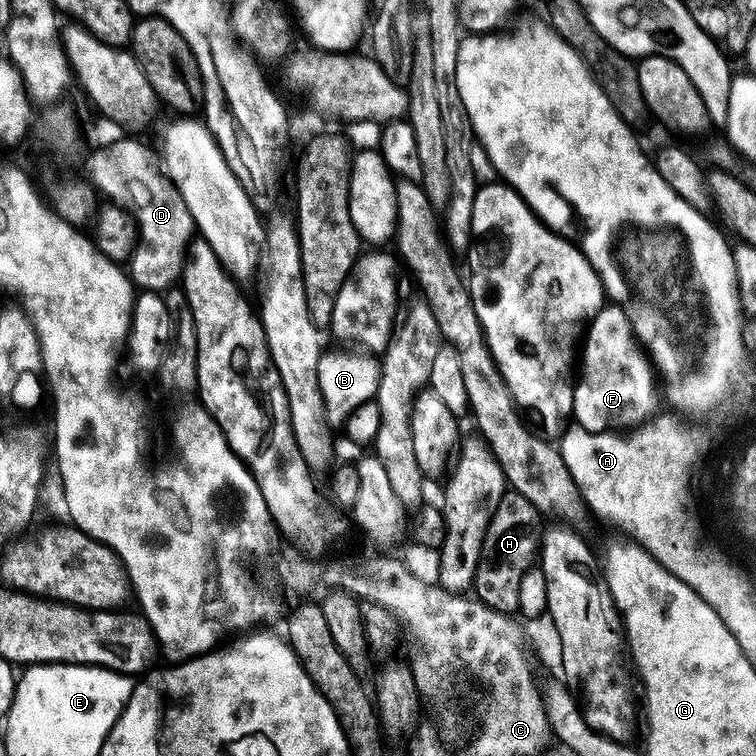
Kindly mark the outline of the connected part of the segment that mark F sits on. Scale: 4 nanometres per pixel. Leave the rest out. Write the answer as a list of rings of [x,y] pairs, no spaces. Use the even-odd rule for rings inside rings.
[[[620,306],[601,308],[582,337],[578,379],[572,390],[571,419],[591,432],[628,430],[645,423],[656,408],[656,384],[647,359],[632,331],[629,313]]]

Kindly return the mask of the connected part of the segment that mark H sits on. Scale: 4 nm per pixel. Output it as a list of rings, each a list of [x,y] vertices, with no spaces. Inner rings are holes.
[[[508,490],[495,501],[488,517],[488,527],[485,530],[480,554],[476,558],[474,581],[475,599],[486,607],[509,614],[517,611],[520,583],[538,556],[542,535],[540,520],[541,513],[536,511],[529,500],[522,498],[522,494]]]

